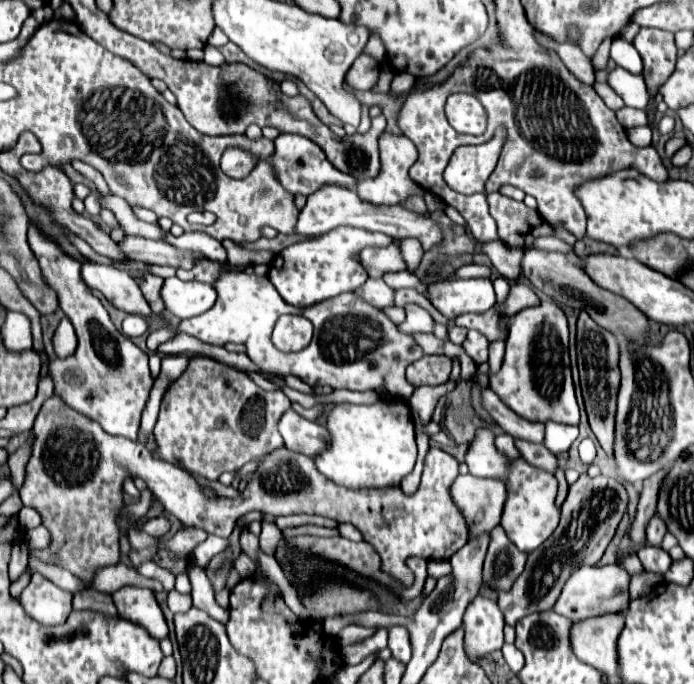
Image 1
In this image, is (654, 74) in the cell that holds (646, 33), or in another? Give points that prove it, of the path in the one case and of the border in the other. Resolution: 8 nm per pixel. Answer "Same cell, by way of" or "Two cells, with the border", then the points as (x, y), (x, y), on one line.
Same cell, by way of (646, 45), (660, 66)

